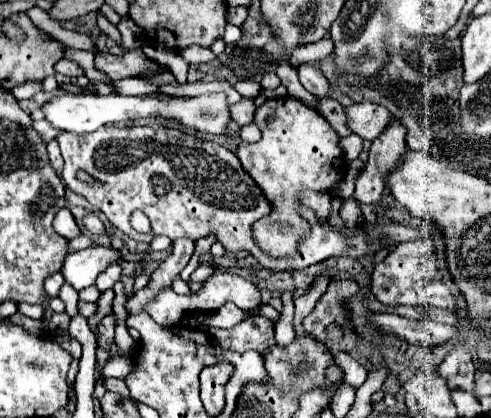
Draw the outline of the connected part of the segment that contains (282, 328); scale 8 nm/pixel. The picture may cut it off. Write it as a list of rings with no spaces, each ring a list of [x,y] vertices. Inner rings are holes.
[[[284,292],[281,296],[283,309],[281,317],[277,321],[275,329],[275,341],[279,347],[287,347],[295,339],[295,329],[293,328],[294,302],[291,292]]]

